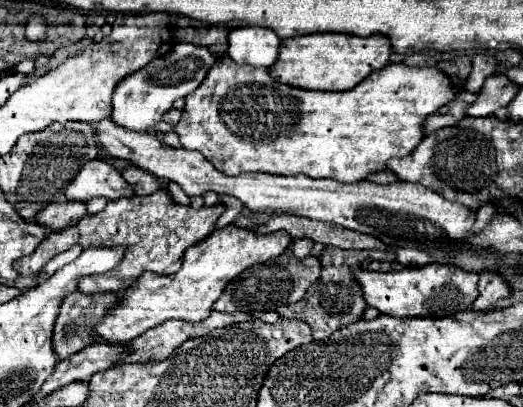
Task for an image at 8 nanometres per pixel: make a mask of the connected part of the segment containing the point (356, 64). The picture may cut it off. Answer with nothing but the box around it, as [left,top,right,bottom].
[270,32,392,90]

